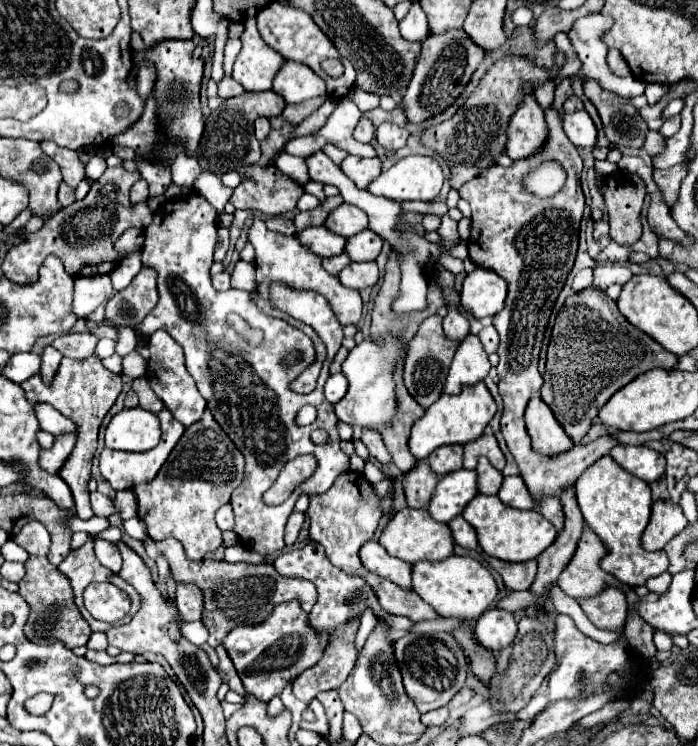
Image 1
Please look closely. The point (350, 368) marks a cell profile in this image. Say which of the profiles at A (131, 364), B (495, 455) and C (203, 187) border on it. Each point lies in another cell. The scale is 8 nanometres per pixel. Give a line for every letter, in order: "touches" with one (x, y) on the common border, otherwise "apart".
A: apart
B: apart
C: apart

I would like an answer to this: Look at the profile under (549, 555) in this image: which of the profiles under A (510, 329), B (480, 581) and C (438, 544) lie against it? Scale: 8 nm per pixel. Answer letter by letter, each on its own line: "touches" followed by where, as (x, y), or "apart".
A: touches (564, 489)
B: apart
C: apart

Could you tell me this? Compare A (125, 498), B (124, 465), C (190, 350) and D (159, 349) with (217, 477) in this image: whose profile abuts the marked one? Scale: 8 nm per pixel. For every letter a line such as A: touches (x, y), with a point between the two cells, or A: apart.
A: touches (137, 501)
B: touches (163, 463)
C: touches (235, 446)
D: touches (197, 419)

